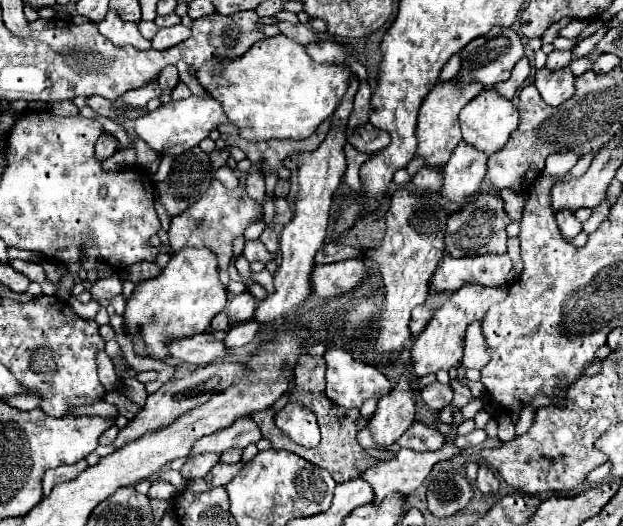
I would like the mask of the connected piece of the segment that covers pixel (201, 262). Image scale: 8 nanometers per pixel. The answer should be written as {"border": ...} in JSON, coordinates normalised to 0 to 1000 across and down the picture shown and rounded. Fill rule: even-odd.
{"border":[[[294,471],[281,479],[262,517],[217,544],[217,559],[204,570],[201,627],[220,635],[236,654],[236,673],[252,684],[271,677],[265,650],[274,643],[313,639],[335,627],[342,601],[361,589],[364,544],[352,532],[348,487],[335,471]]]}

